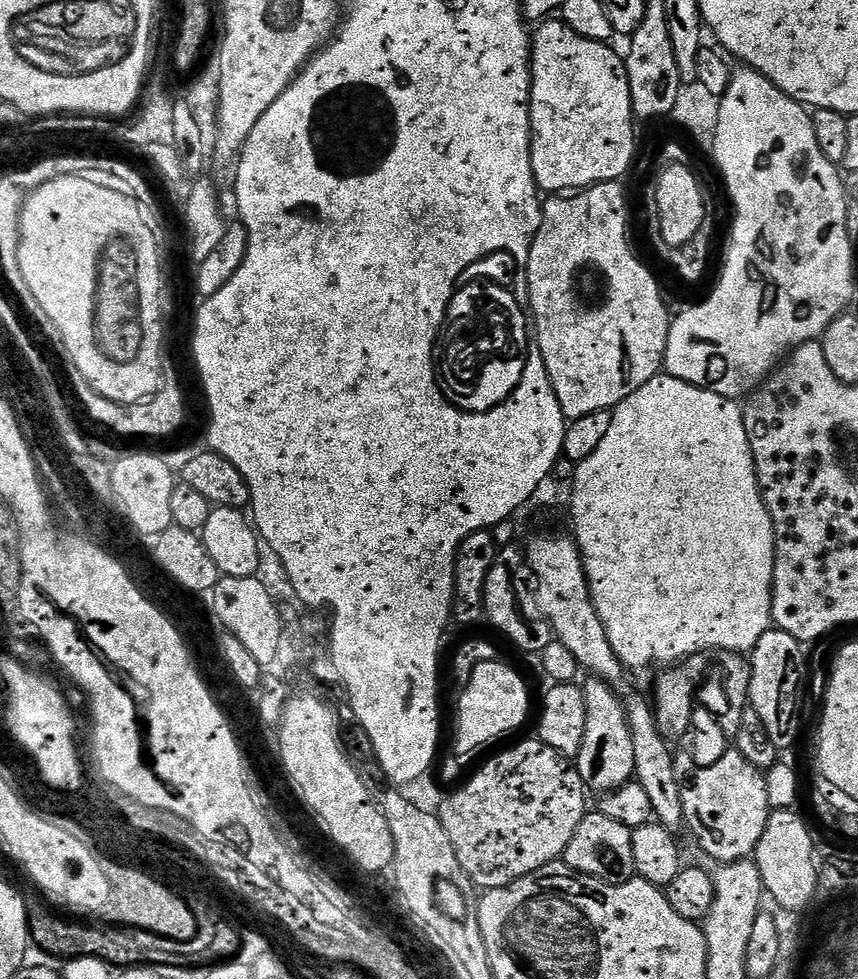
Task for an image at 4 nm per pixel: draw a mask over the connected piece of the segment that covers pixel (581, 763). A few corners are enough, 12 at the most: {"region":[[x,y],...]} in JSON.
{"region":[[593,675],[582,684],[586,738],[574,763],[603,794],[635,777],[623,703]]}

